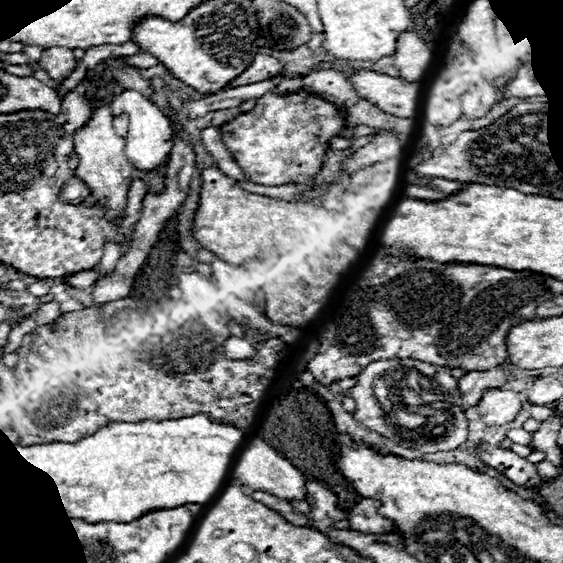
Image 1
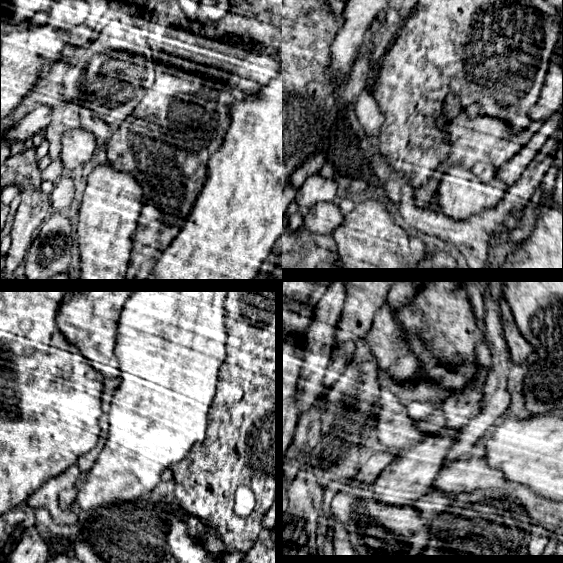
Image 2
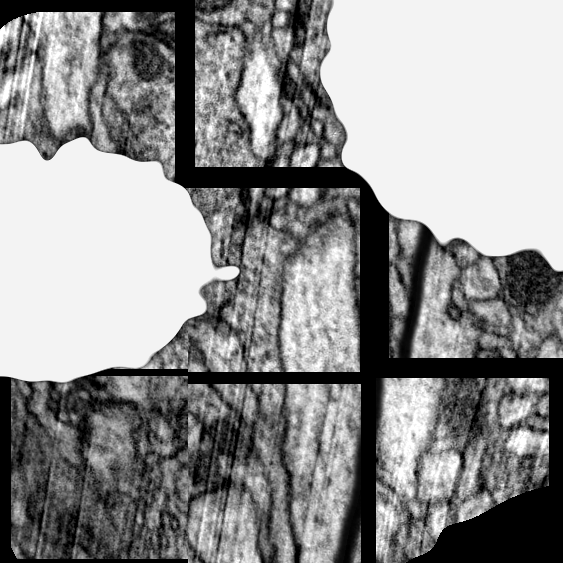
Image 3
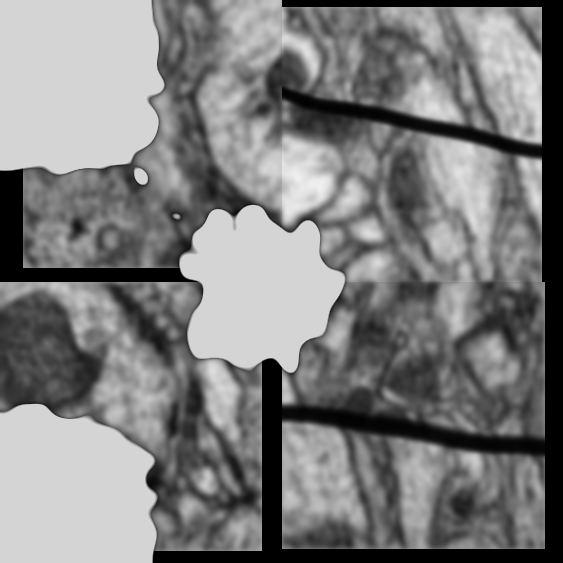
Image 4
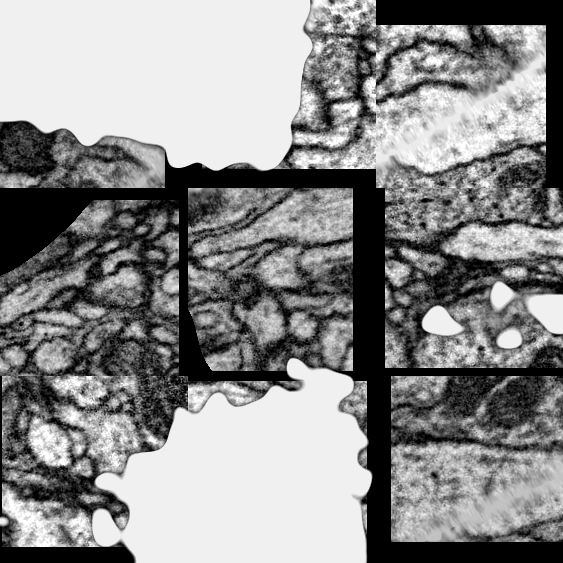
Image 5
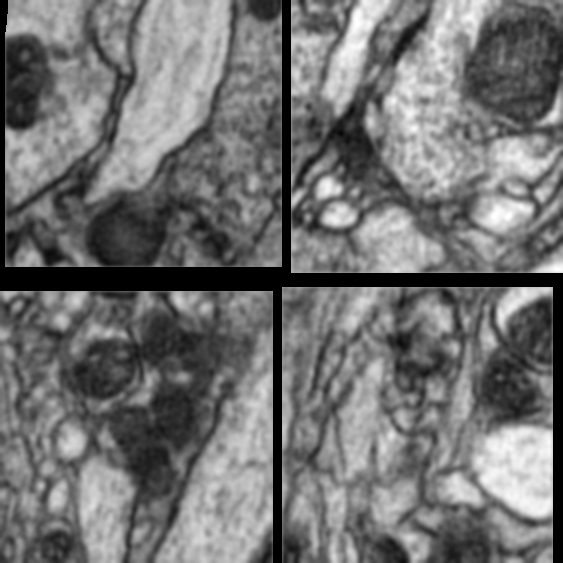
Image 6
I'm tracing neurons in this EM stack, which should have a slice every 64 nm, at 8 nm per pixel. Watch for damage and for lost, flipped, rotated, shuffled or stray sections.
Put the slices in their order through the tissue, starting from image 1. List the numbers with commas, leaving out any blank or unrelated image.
1, 2, 6, 5, 4, 3

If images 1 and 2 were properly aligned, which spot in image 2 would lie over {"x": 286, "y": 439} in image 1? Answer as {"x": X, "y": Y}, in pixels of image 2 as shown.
{"x": 124, "y": 519}

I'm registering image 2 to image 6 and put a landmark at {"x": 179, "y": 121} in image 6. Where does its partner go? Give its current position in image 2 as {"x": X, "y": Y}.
{"x": 176, "y": 431}

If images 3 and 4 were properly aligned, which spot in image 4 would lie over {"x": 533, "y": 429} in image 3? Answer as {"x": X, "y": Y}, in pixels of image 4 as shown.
{"x": 354, "y": 259}

